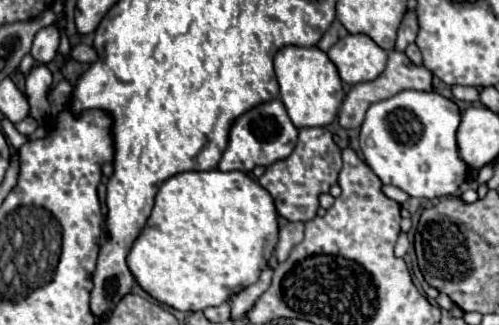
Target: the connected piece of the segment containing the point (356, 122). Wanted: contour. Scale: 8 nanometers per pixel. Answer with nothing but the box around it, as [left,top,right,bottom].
[340,50,432,128]

